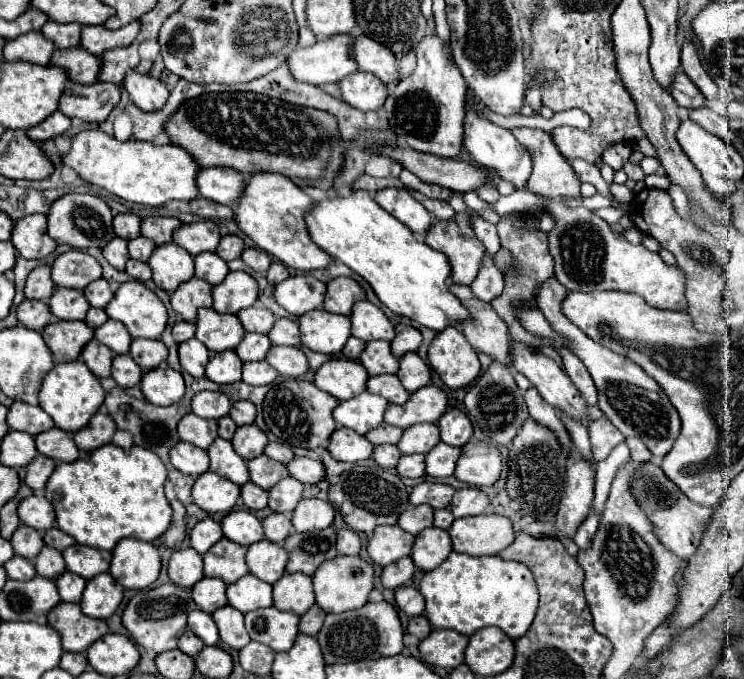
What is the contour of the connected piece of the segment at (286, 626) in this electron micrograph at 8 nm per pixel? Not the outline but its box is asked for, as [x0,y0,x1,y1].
[245,606,299,652]

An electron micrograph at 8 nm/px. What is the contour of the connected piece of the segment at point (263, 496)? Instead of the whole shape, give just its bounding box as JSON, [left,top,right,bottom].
[241,482,269,510]

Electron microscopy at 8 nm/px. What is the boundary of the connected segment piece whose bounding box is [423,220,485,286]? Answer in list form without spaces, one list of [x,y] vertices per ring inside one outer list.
[[[439,220],[425,232],[425,244],[443,252],[451,264],[451,280],[457,284],[471,284],[479,272],[485,248],[477,238],[459,234],[455,220]]]

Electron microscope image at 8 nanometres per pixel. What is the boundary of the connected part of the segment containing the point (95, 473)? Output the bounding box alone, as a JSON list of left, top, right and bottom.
[45,444,173,550]

